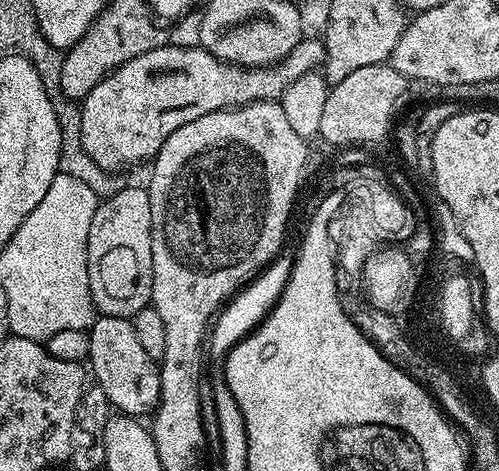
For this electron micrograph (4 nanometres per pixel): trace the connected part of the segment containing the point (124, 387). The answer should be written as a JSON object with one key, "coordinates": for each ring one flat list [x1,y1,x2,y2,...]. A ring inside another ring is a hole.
{"coordinates":[[97,315,87,334,90,338,87,363,91,375,92,372,96,375,95,387,102,389,117,413,137,418,151,417,160,401,160,370,157,361,142,350,131,319]]}

